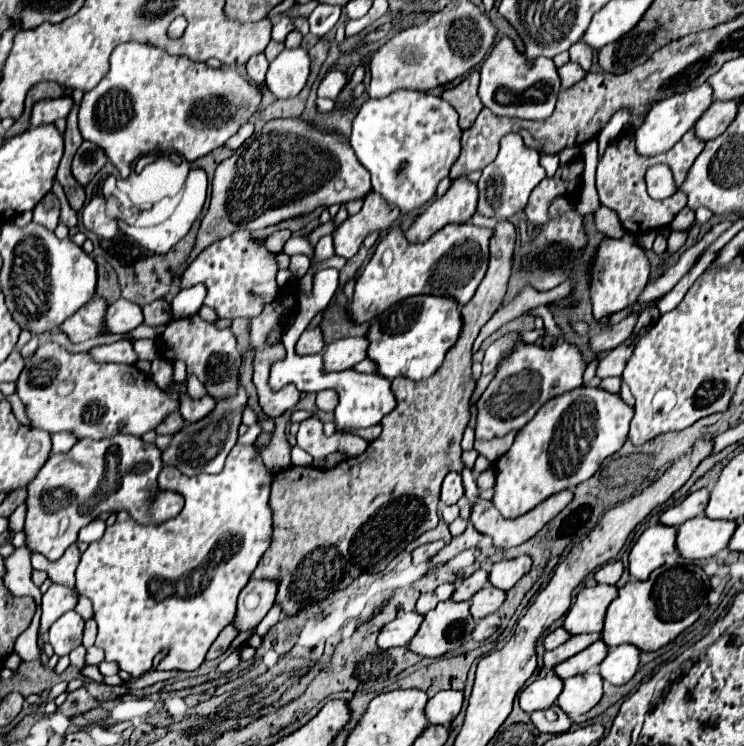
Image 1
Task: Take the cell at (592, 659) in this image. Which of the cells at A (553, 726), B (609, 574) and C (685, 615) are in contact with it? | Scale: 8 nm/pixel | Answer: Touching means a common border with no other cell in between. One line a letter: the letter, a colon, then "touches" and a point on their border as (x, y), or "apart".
A: apart
B: apart
C: touches (604, 643)

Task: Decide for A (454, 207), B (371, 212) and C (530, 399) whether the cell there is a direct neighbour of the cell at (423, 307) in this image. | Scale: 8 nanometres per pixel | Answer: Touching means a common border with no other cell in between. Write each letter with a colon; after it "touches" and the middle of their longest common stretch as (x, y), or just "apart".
A: apart
B: apart
C: apart

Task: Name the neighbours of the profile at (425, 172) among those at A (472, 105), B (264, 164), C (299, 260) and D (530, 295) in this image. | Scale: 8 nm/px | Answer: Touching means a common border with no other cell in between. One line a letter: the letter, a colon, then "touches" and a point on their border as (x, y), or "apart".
A: touches (454, 110)
B: touches (361, 163)
C: apart
D: apart

